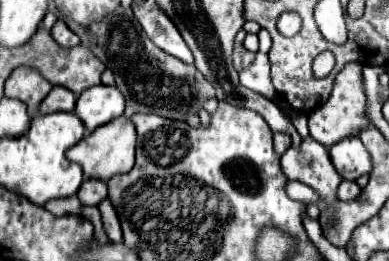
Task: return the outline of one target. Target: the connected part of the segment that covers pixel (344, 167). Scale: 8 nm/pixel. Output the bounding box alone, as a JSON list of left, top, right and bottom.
[330,135,372,181]

